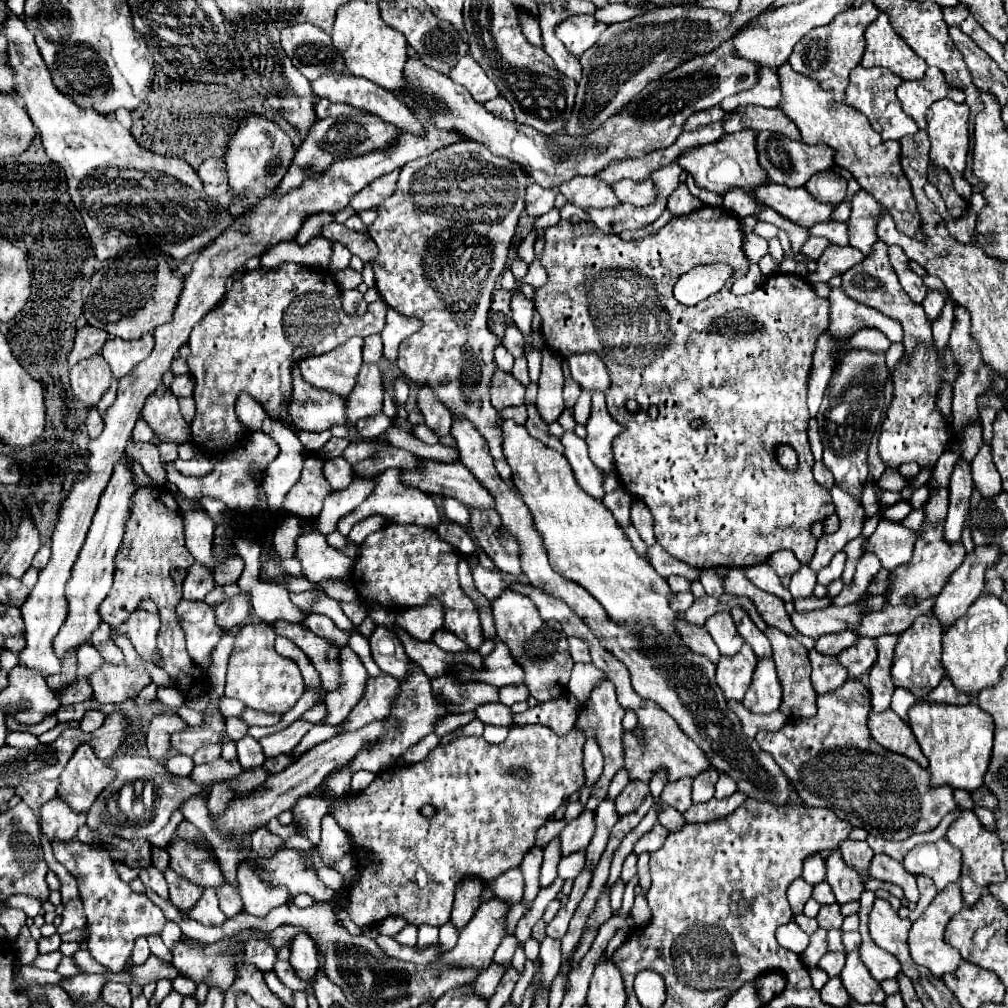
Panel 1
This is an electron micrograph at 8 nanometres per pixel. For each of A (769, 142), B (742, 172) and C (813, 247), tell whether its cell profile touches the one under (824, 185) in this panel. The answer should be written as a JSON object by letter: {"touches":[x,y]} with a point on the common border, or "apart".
{"A":{"touches":[815,173]},"B":"apart","C":"apart"}

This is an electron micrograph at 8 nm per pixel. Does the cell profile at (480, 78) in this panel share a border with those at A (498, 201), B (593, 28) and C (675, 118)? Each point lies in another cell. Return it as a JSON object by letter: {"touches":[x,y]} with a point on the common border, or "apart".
{"A":"apart","B":"apart","C":{"touches":[465,88]}}

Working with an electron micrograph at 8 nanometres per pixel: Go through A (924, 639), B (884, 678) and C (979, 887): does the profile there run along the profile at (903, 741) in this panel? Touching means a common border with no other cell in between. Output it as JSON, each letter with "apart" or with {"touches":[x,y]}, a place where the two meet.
{"A":"apart","B":{"touches":[881,711]},"C":"apart"}

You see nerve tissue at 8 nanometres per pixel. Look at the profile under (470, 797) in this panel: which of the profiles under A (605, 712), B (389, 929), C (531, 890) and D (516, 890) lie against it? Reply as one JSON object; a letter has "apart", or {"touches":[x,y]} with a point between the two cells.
{"A":{"touches":[581,729]},"B":{"touches":[393,916]},"C":{"touches":[526,853]},"D":{"touches":[501,873]}}

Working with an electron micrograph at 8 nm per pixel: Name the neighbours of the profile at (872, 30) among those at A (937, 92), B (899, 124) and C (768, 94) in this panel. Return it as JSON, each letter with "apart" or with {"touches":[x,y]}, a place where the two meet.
{"A":{"touches":[916,79]},"B":{"touches":[883,67]},"C":"apart"}

